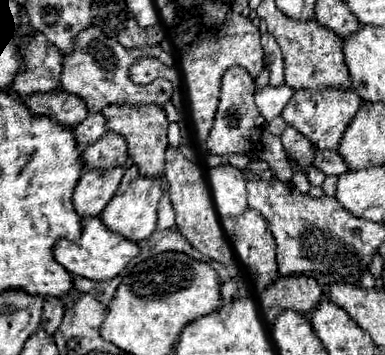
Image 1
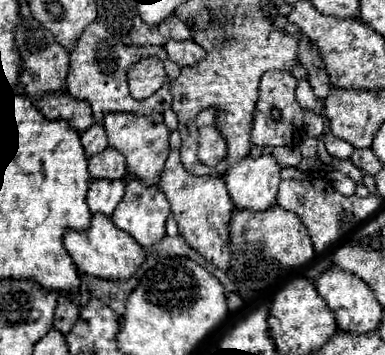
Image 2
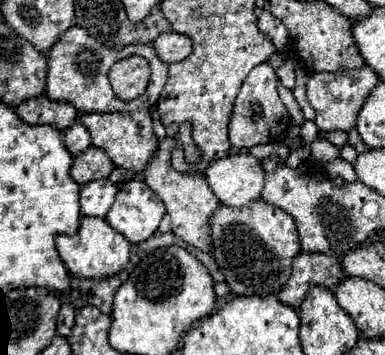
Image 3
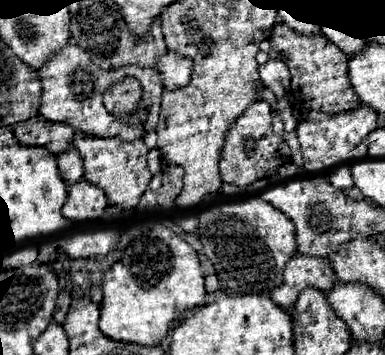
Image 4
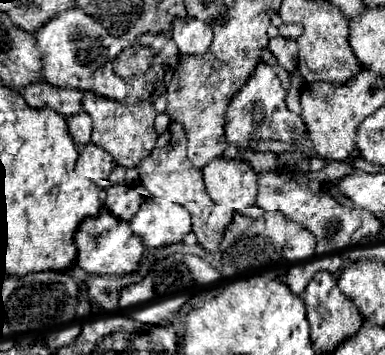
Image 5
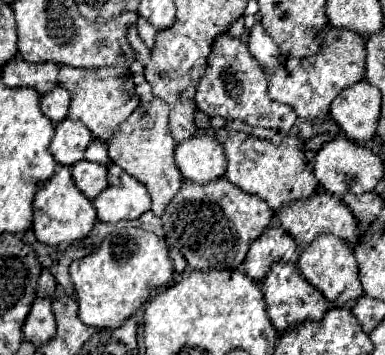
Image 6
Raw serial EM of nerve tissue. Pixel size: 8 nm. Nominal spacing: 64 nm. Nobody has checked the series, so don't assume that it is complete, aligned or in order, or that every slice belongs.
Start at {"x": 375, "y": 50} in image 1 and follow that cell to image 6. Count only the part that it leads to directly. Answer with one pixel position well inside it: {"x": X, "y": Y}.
{"x": 352, "y": 2}

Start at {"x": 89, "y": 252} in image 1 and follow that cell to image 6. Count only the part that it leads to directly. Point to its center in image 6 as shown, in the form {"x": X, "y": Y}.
{"x": 61, "y": 214}

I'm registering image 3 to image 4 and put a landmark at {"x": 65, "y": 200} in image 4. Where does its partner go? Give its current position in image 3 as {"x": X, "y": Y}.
{"x": 69, "y": 164}

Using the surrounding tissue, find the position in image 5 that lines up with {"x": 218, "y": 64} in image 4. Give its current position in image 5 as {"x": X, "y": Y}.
{"x": 235, "y": 36}

